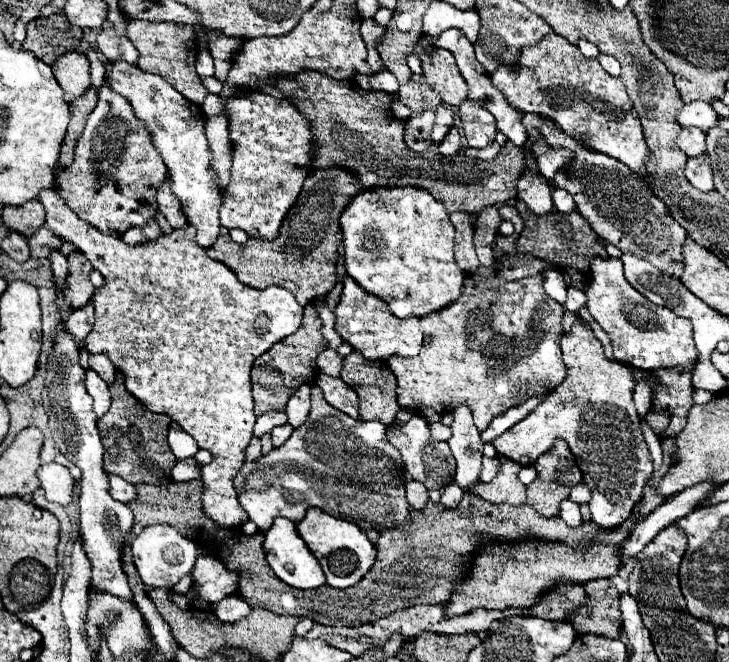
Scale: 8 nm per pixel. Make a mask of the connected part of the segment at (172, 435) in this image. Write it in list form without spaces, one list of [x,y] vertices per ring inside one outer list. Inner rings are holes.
[[[171,422],[169,428],[169,446],[173,450],[173,454],[177,456],[177,460],[185,460],[185,458],[193,458],[199,450],[197,442],[193,436],[189,436],[179,424]]]

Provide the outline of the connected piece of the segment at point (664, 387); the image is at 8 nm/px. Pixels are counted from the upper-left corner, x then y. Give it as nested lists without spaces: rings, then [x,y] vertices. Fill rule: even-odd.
[[[659,368],[651,370],[651,376],[657,376],[659,380],[659,386],[653,390],[651,410],[663,410],[669,414],[669,426],[659,438],[673,438],[683,430],[689,408],[693,406],[691,372],[683,372],[683,368]]]

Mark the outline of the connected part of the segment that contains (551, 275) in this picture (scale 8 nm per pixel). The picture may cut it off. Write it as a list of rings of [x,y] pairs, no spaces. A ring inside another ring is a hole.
[[[557,270],[545,272],[543,288],[545,288],[545,292],[547,292],[553,300],[557,300],[559,304],[565,304],[565,298],[567,298],[567,284],[565,284],[565,280],[561,278],[561,274],[559,274]]]

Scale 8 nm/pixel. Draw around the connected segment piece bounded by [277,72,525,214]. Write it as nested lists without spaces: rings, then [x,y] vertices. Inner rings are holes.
[[[301,72],[297,76],[281,78],[277,80],[277,88],[285,92],[293,92],[295,98],[291,100],[299,112],[303,112],[305,118],[313,124],[313,134],[319,136],[319,150],[313,156],[315,168],[345,168],[357,176],[357,180],[365,188],[391,188],[391,186],[423,186],[427,188],[437,200],[441,200],[447,208],[447,212],[469,212],[479,214],[481,208],[503,204],[511,198],[517,198],[517,180],[525,170],[525,154],[511,144],[509,140],[505,146],[501,146],[501,152],[493,160],[471,160],[463,152],[457,156],[443,156],[439,154],[437,146],[429,148],[427,152],[413,152],[403,142],[403,120],[397,120],[391,112],[391,98],[387,92],[367,92],[353,86],[351,82],[339,82],[329,76],[323,76],[321,72]]]

